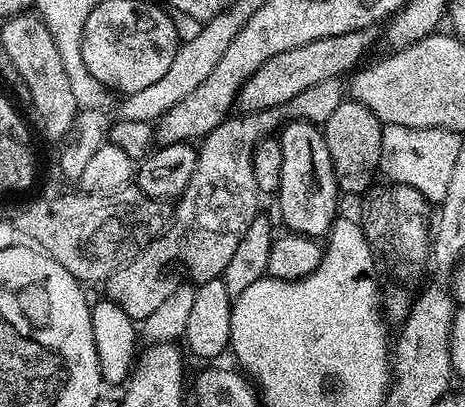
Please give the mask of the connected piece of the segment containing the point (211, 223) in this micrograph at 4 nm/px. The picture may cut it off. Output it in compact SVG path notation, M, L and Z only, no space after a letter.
M342 79L323 80L320 84L311 84L311 88L277 108L241 112L238 118L230 116L200 139L195 172L180 198L176 199L177 211L174 214L172 211L171 221L163 233L142 254L110 276L108 301L119 304L129 318L143 320L183 283L200 284L222 277L243 232L247 232L259 214L259 191L253 171L253 149L257 141L272 135L282 123L308 120L324 124L342 100Z

